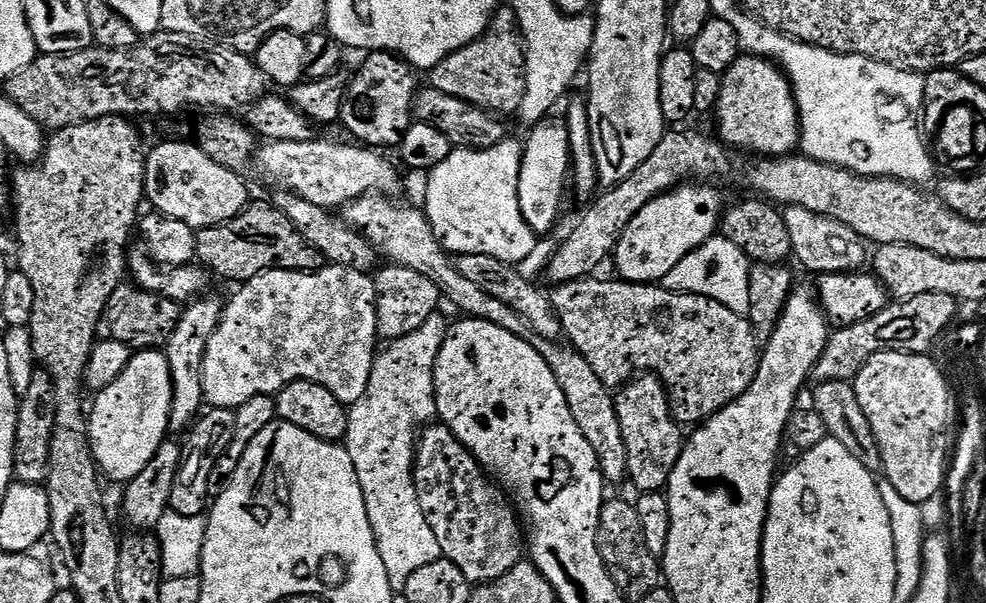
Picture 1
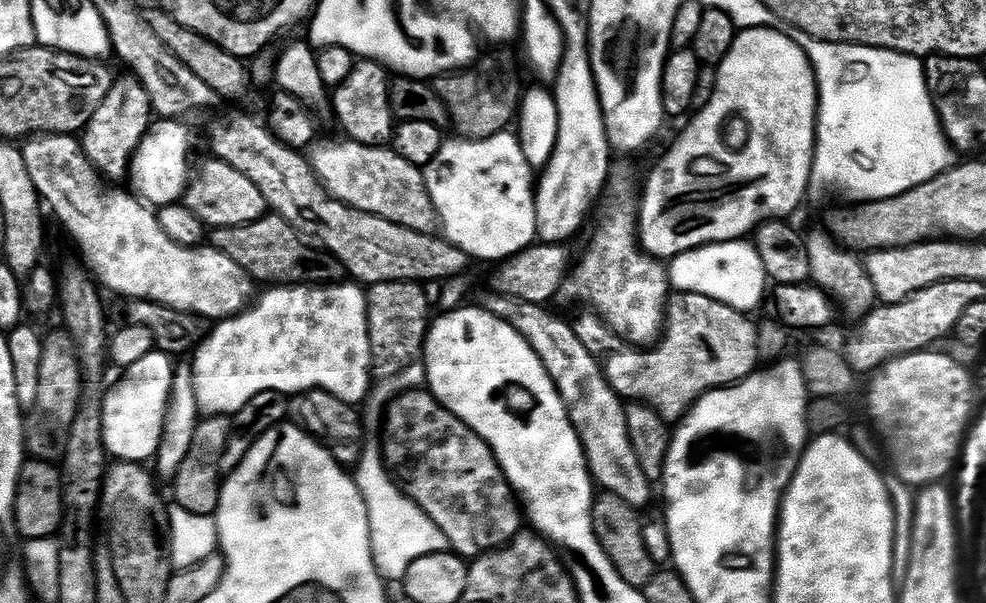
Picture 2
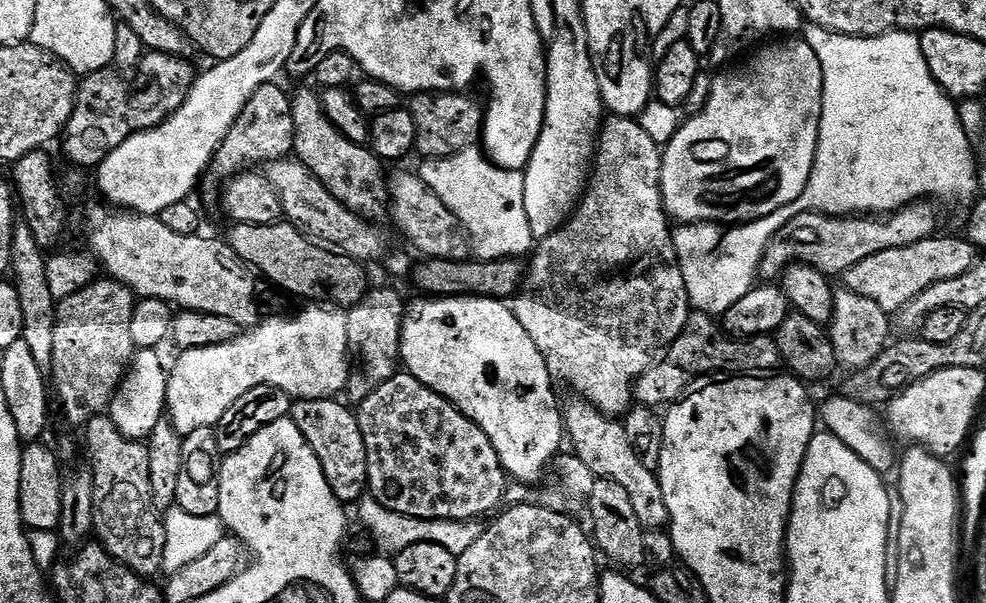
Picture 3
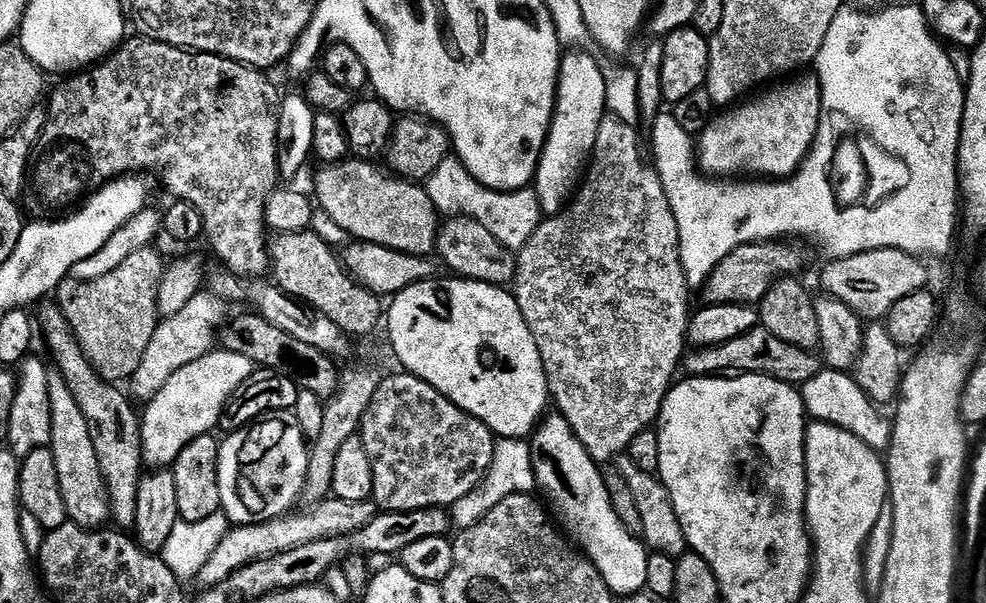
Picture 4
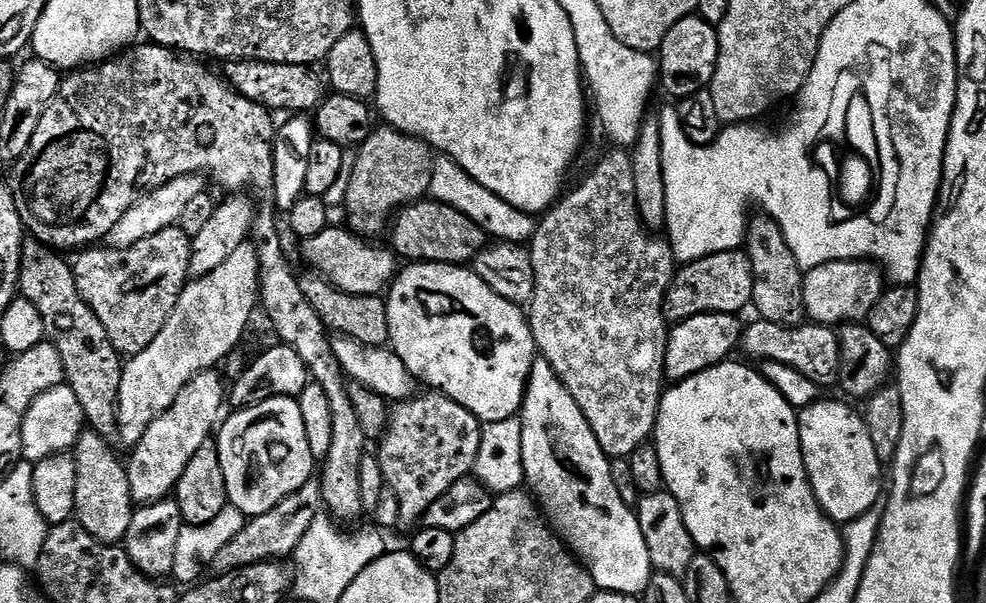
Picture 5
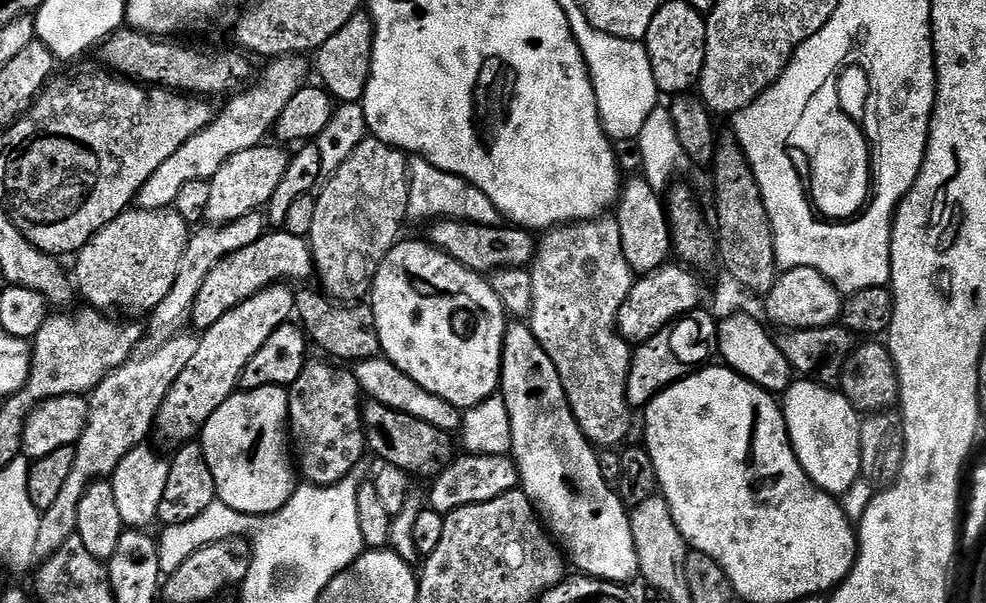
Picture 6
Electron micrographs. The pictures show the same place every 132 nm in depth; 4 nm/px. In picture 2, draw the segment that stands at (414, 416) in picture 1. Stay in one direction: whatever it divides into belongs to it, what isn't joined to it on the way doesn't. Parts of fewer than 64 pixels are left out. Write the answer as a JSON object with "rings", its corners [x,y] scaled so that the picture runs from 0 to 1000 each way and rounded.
{"rings":[[[370,748],[359,776],[359,794],[373,847],[373,892],[381,947],[390,964],[409,964],[415,937],[432,919],[455,914],[452,886],[434,854],[402,808],[387,768],[384,748]]]}

